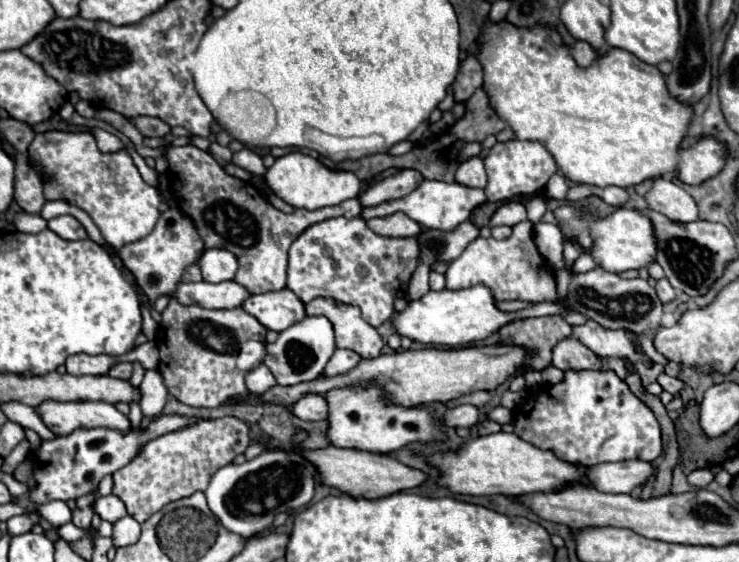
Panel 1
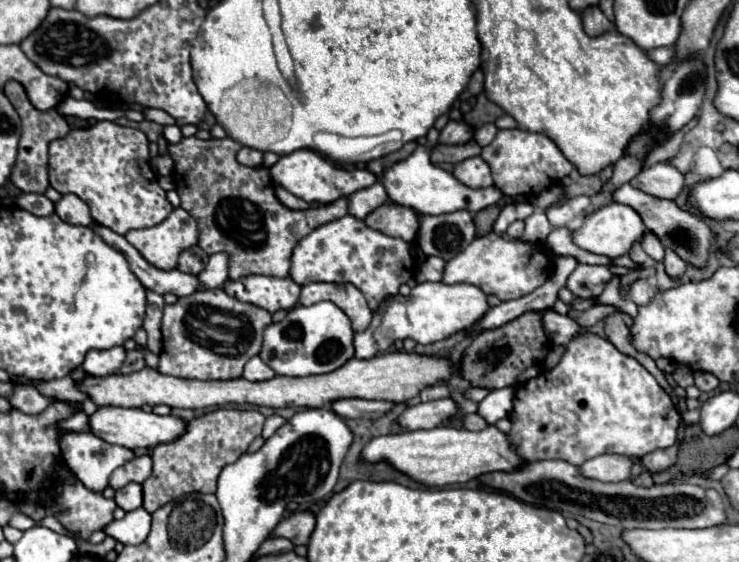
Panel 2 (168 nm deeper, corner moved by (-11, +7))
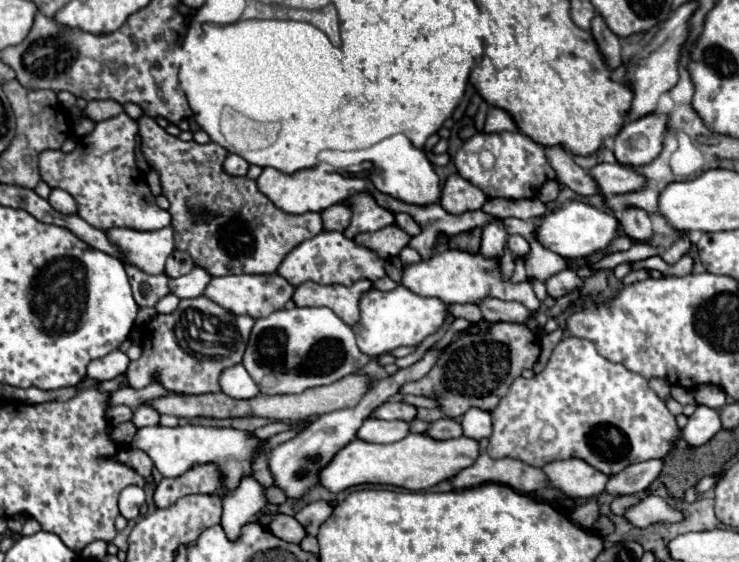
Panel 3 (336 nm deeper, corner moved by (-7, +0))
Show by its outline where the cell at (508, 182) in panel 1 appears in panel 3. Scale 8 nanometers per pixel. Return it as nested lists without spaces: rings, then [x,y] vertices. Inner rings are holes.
[[[477,132],[455,156],[457,172],[469,180],[471,184],[479,186],[487,198],[507,198],[507,200],[521,200],[521,198],[537,198],[541,186],[549,180],[555,180],[555,170],[551,168],[545,148],[525,136],[523,132],[499,132],[499,134],[485,134]],[[481,152],[491,152],[495,156],[495,164],[491,168],[483,168],[479,162]]]

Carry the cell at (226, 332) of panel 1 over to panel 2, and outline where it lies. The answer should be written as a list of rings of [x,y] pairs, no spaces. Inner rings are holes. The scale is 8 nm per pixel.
[[[223,289],[195,291],[193,295],[181,297],[175,305],[165,305],[161,333],[163,351],[159,357],[157,371],[163,375],[183,379],[239,379],[243,365],[259,355],[263,329],[271,323],[271,313],[265,309],[241,303]]]

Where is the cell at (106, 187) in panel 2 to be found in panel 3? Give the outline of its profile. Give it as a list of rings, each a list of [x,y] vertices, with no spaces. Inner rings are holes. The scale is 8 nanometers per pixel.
[[[125,112],[97,122],[95,130],[77,142],[73,152],[45,150],[39,154],[41,180],[47,182],[49,188],[69,192],[79,206],[77,214],[99,230],[161,230],[171,224],[171,214],[155,204],[155,196],[149,192],[147,184],[141,182],[141,174],[135,166],[135,136],[137,122]]]

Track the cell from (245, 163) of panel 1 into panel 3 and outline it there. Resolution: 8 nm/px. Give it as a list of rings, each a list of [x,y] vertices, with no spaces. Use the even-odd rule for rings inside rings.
[[[229,154],[225,164],[223,164],[225,172],[227,174],[233,174],[233,176],[245,176],[247,170],[249,170],[249,162],[237,154]]]

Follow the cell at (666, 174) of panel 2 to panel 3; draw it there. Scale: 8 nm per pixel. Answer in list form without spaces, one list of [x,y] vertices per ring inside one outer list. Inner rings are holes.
[[[597,164],[589,174],[597,180],[599,190],[607,196],[635,192],[635,188],[643,188],[643,176],[629,166],[623,164]]]

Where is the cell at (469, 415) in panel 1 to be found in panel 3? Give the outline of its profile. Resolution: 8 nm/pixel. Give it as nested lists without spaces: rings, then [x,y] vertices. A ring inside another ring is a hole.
[[[365,418],[363,426],[359,428],[357,436],[365,442],[399,442],[405,436],[411,434],[411,424],[405,420],[377,420],[377,418]]]

